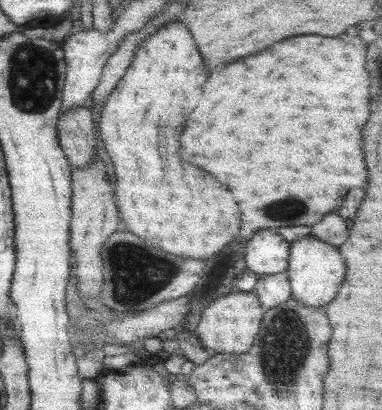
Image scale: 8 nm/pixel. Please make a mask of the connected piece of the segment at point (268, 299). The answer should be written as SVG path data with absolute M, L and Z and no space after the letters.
M282 272L282 274L276 274L276 276L258 278L258 282L254 286L254 294L256 294L256 298L258 298L258 302L264 310L286 304L292 298L288 274Z

